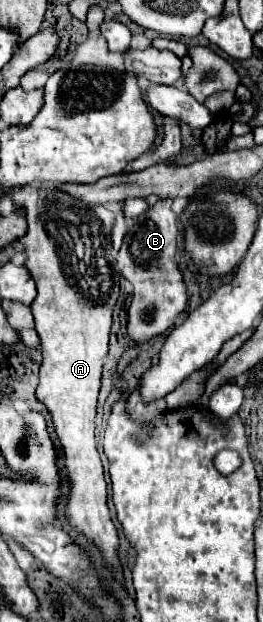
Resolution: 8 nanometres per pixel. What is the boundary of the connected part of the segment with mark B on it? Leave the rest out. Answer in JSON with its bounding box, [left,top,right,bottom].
[116,200,186,344]

